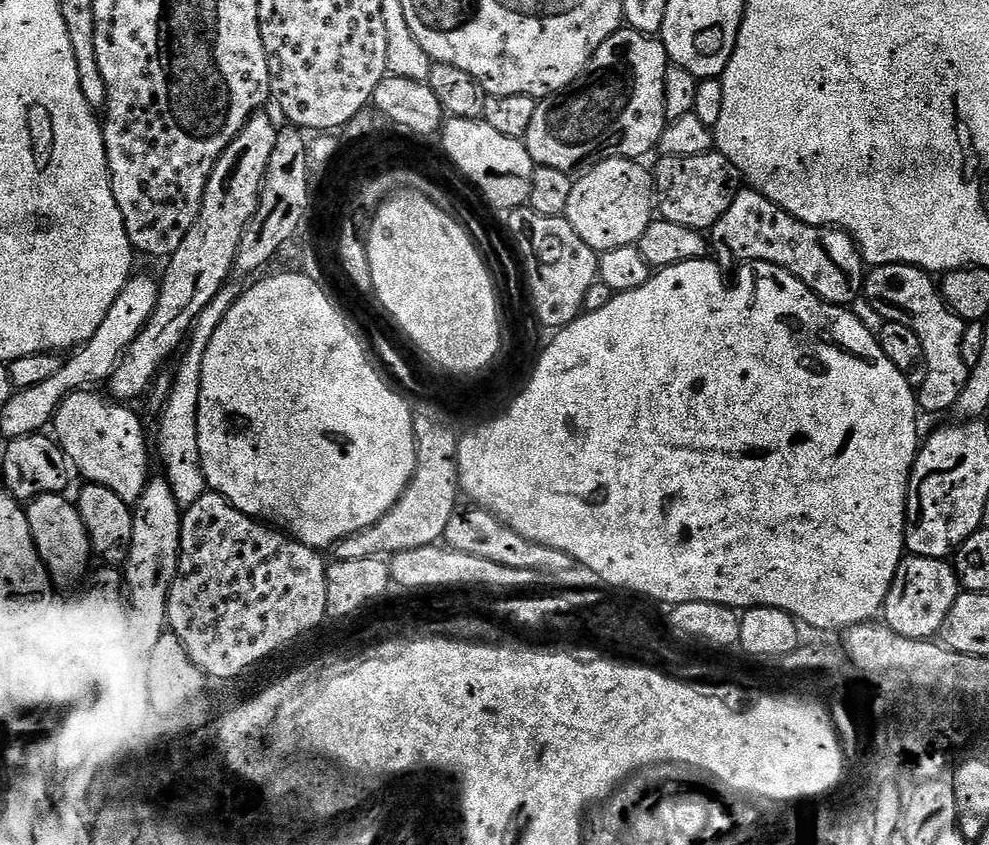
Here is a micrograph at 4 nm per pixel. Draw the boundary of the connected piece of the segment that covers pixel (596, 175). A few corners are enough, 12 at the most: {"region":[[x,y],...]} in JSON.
{"region":[[625,156],[575,177],[564,216],[597,254],[639,245],[654,176]]}

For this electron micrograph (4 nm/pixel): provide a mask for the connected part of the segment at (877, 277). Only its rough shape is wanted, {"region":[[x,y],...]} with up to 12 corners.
{"region":[[877,264],[863,299],[924,347],[918,408],[955,409],[966,324],[929,273]]}

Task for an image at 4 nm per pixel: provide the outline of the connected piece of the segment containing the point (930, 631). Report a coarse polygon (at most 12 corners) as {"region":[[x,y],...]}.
{"region":[[905,555],[882,609],[902,638],[940,636],[961,591],[947,559]]}

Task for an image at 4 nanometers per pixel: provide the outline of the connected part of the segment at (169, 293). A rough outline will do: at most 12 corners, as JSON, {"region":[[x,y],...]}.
{"region":[[249,116],[212,165],[160,293],[110,373],[117,397],[181,347],[234,271],[276,145]]}

